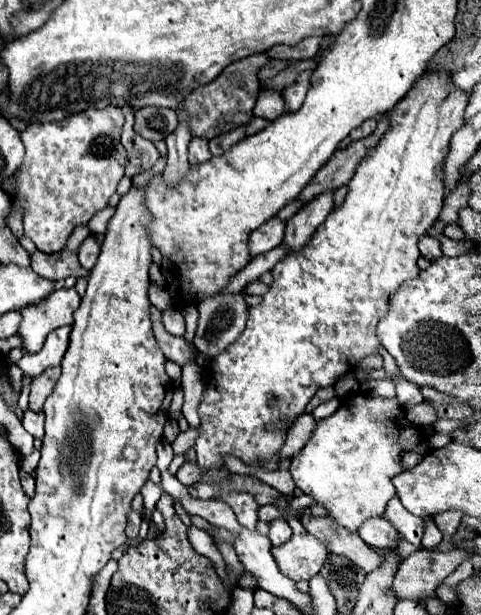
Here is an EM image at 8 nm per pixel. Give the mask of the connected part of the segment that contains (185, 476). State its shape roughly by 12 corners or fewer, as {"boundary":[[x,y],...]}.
{"boundary":[[185,462],[175,476],[181,484],[193,486],[205,470],[197,462]]}

